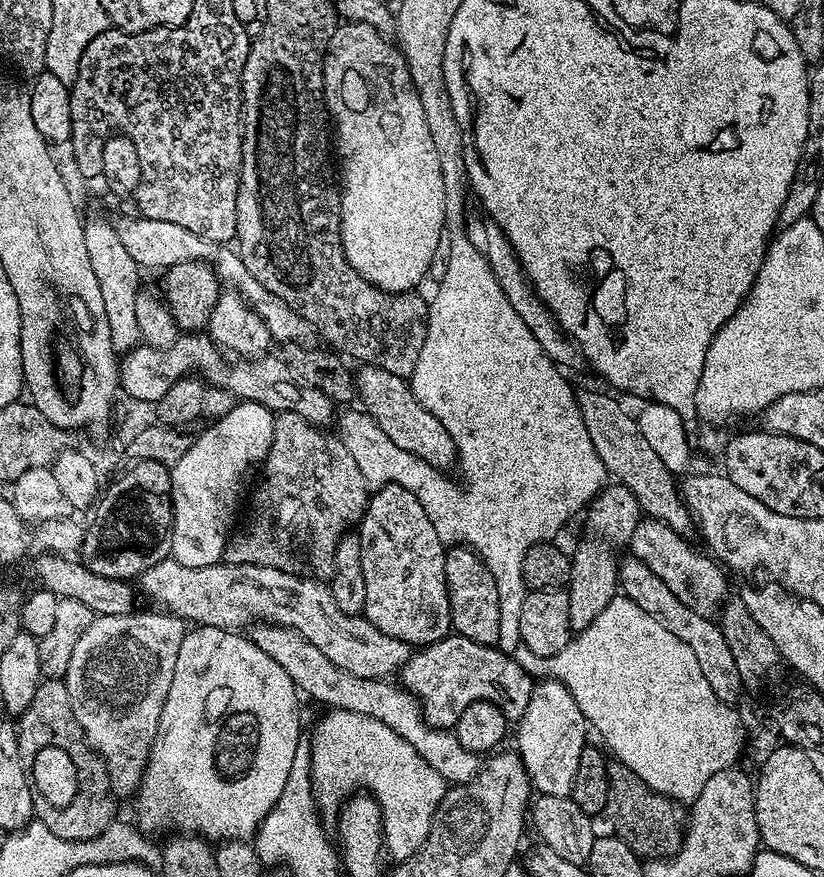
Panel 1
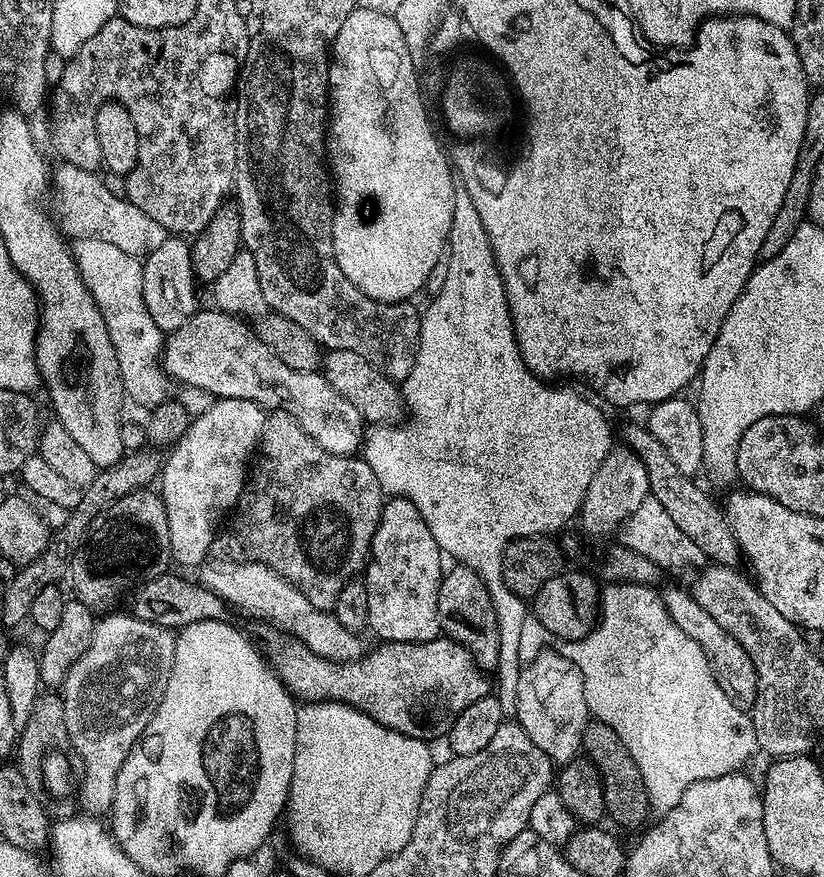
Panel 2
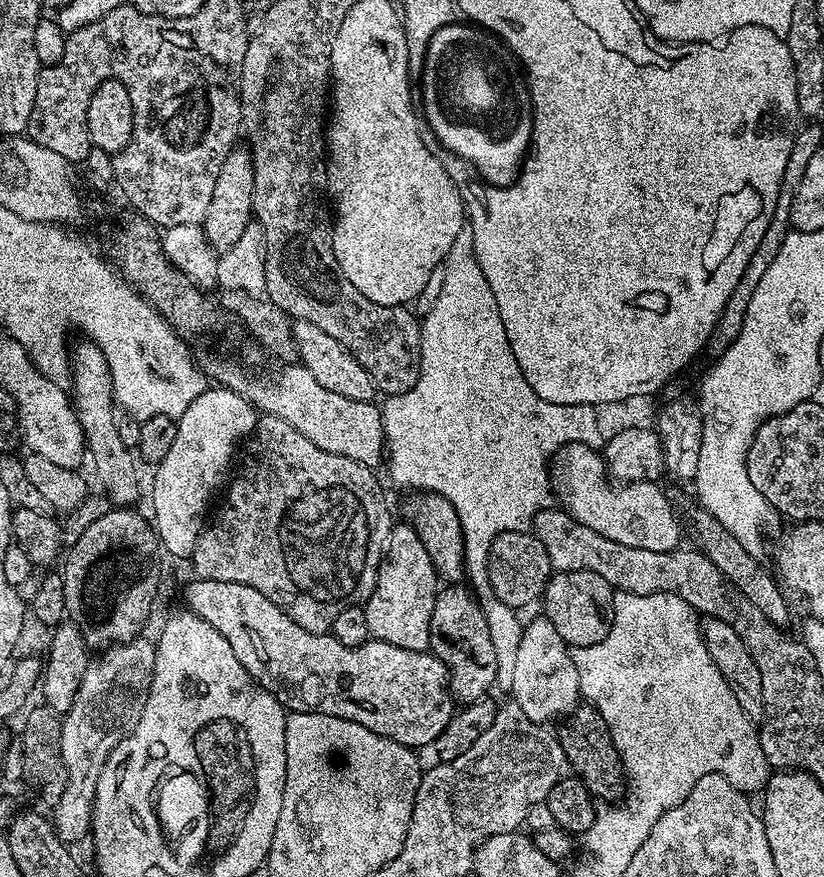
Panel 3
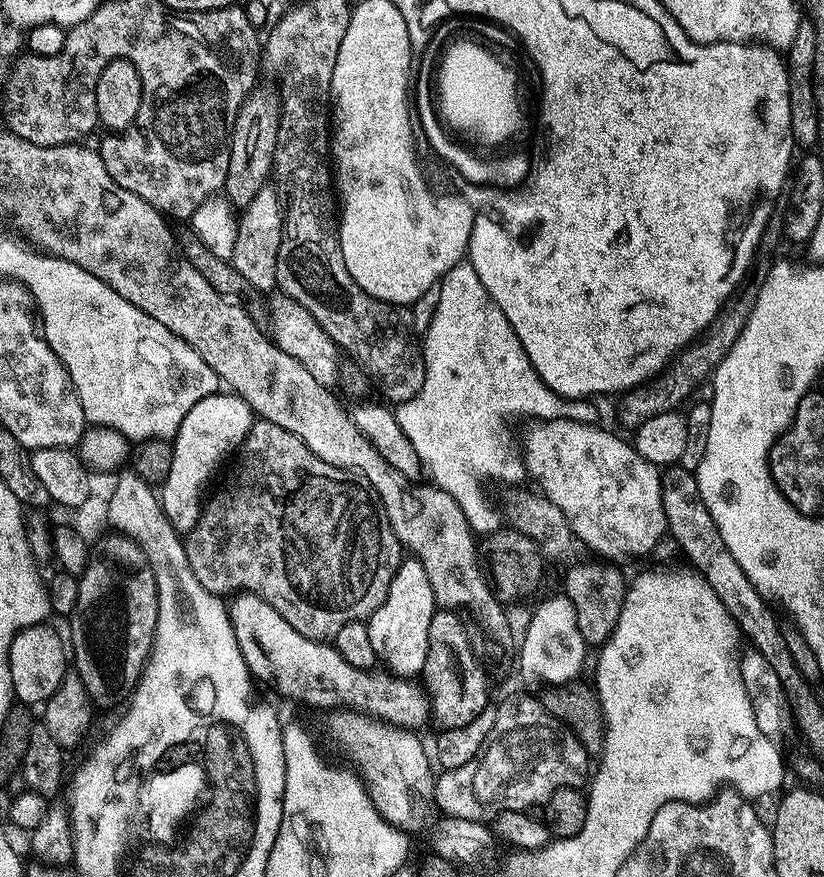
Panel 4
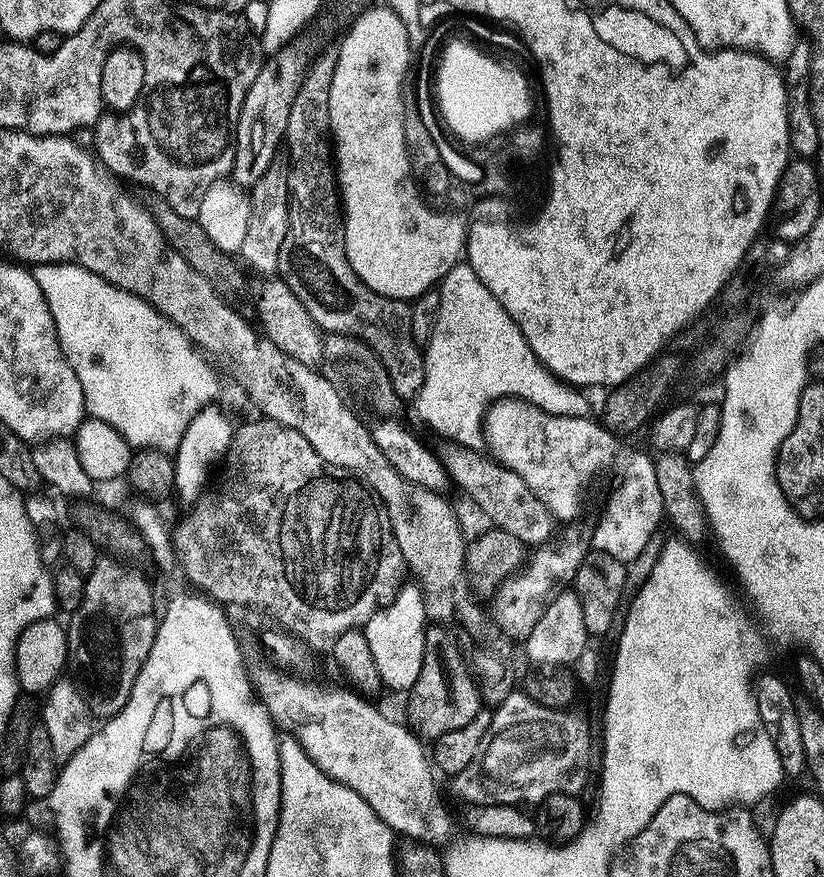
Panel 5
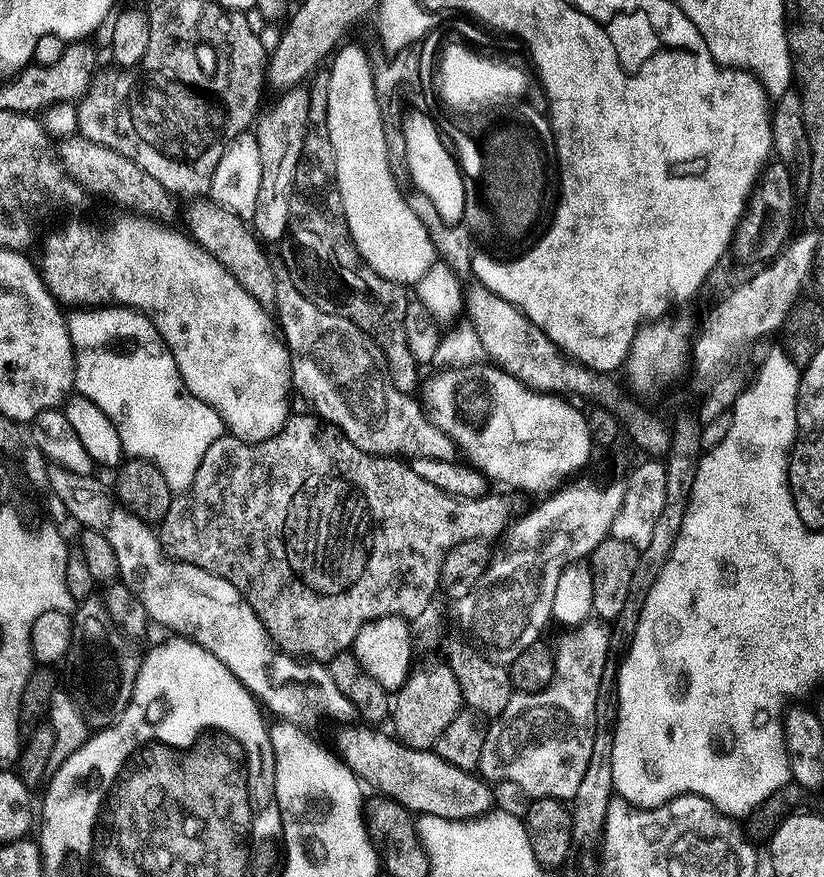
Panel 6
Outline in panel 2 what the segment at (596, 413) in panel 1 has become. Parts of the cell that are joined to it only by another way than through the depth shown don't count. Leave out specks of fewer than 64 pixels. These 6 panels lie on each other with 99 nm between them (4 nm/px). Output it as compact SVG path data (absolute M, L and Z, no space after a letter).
M628 424L622 430L621 440L625 447L634 453L647 472L649 495L662 503L662 508L674 522L674 526L686 538L693 542L698 550L702 551L704 558L711 563L737 567L741 561L740 548L733 532L729 530L727 520L723 517L723 511L718 504L696 484L693 477L688 477L676 468L672 460L665 457L664 448L660 442L649 433L647 427L643 425Z

